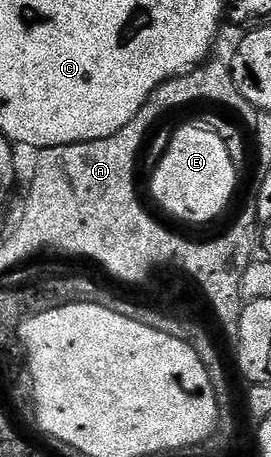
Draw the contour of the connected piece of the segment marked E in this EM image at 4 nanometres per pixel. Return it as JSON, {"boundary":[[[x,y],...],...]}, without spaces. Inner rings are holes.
{"boundary":[[[208,126],[181,127],[153,171],[153,195],[165,211],[189,223],[209,223],[225,211],[237,191],[239,168],[231,165],[227,145]]]}

